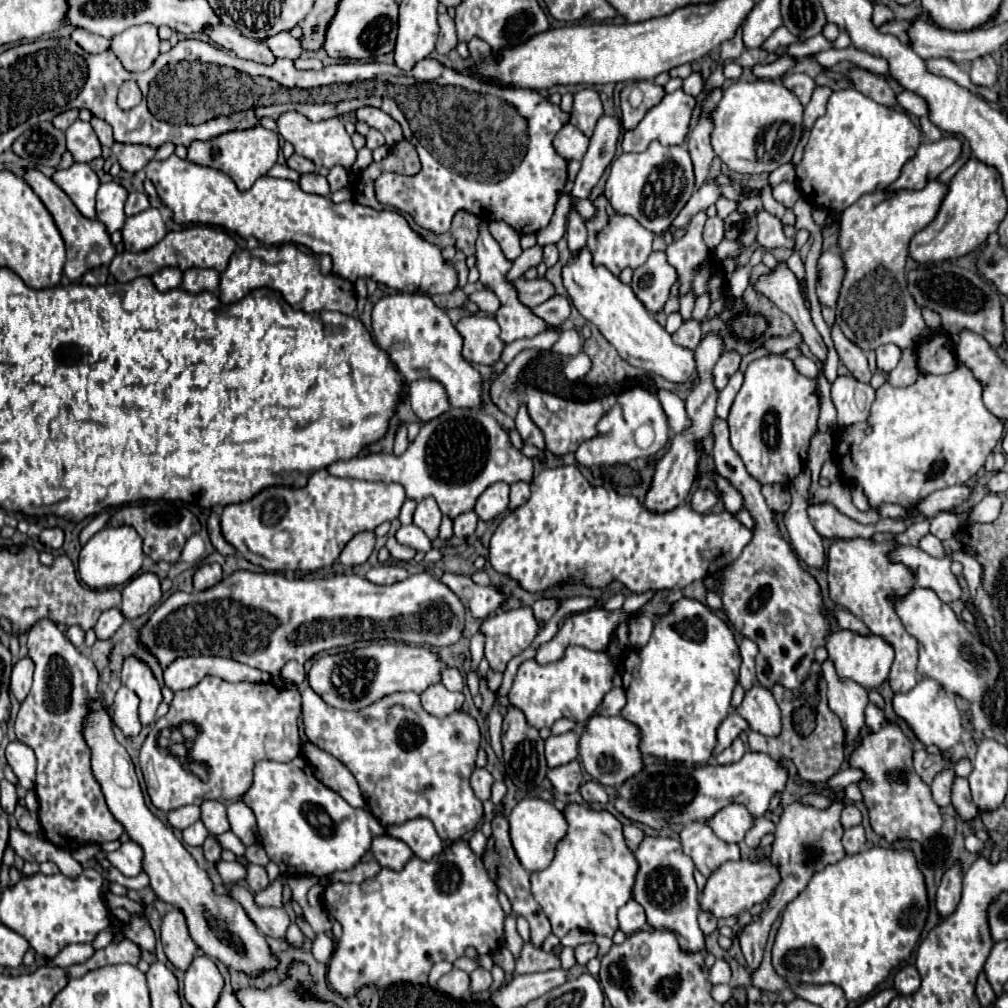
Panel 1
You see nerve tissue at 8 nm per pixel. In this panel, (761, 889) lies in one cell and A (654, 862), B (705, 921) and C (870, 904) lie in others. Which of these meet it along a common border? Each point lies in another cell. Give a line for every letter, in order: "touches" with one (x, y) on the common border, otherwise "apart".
A: touches (701, 891)
B: touches (709, 913)
C: apart

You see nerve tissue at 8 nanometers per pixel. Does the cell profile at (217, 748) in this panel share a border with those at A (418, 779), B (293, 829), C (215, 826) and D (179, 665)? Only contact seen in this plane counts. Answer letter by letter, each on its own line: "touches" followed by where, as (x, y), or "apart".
A: touches (300, 703)
B: touches (263, 760)
C: touches (213, 799)
D: touches (225, 681)

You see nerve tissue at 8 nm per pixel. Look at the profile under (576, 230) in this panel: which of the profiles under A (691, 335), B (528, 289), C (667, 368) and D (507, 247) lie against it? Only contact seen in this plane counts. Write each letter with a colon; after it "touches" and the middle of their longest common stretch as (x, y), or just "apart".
A: apart
B: apart
C: touches (579, 249)
D: apart

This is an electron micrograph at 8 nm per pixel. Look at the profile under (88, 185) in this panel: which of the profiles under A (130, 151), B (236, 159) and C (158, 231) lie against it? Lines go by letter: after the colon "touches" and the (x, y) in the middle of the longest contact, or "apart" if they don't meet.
A: apart
B: apart
C: apart

